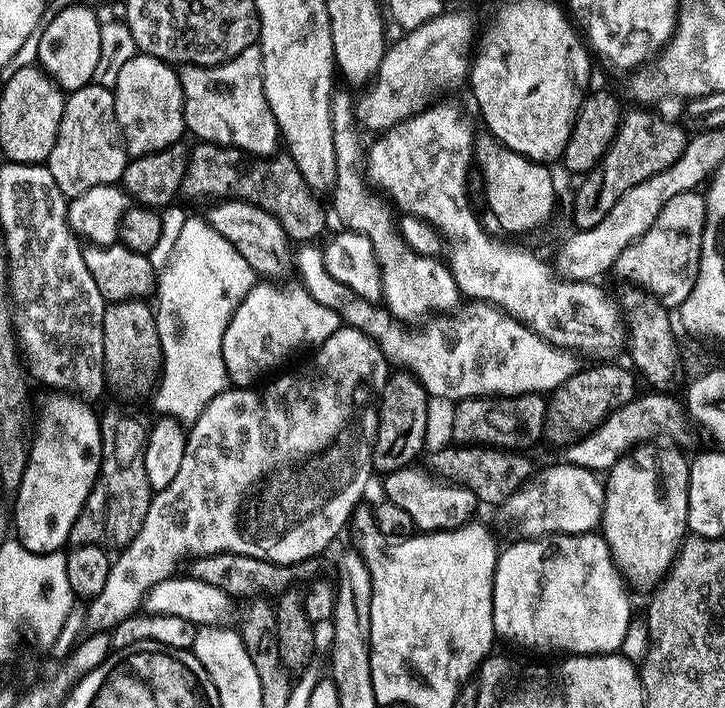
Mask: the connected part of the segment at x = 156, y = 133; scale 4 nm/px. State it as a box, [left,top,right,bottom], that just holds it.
[112,53,185,157]

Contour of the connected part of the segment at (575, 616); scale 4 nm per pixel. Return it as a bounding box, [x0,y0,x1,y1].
[492,531,632,656]

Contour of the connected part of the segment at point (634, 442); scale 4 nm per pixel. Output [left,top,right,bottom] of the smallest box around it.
[567,394,690,474]

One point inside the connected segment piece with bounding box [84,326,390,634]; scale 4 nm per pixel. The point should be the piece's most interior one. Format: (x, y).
(276, 474)

